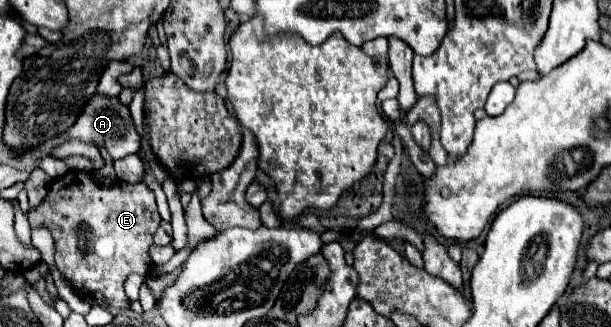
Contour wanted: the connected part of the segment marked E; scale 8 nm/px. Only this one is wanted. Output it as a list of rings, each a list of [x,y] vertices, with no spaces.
[[[69,171],[61,179],[55,179],[43,203],[33,209],[27,219],[31,227],[45,225],[51,229],[55,239],[55,265],[59,273],[71,283],[71,287],[81,295],[101,293],[105,303],[113,309],[129,309],[129,297],[125,293],[125,279],[131,273],[139,273],[147,277],[151,273],[151,257],[149,247],[153,245],[153,233],[157,231],[161,217],[157,213],[155,195],[145,183],[129,185],[125,181],[115,181],[113,187],[101,187],[95,183],[93,173],[85,171]]]

